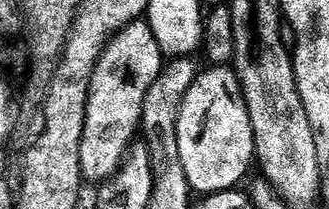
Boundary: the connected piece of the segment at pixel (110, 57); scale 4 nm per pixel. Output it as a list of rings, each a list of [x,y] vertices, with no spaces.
[[[140,19],[128,24],[106,45],[95,67],[83,139],[79,147],[81,176],[86,182],[102,183],[120,168],[138,136],[147,91],[151,90],[162,68],[161,49],[146,20]]]

